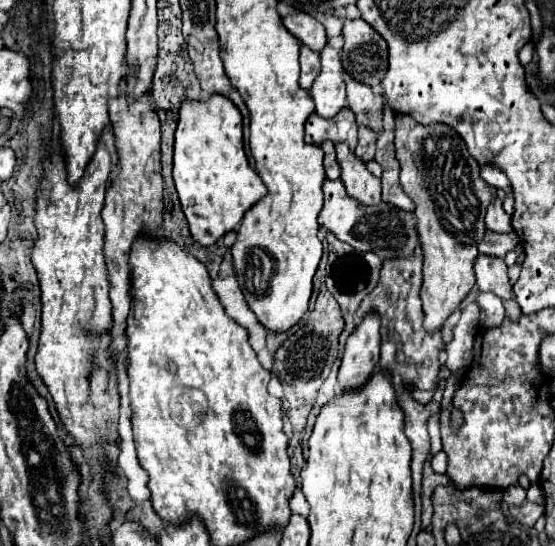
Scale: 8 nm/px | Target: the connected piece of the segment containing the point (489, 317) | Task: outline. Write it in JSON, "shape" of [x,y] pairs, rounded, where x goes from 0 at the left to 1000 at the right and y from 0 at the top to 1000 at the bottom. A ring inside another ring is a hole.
{"shape":[[[861,535],[858,549],[865,557],[865,593],[868,597],[901,597],[901,590],[908,586],[908,560],[905,549],[897,549],[897,542],[883,538],[883,535]]]}

